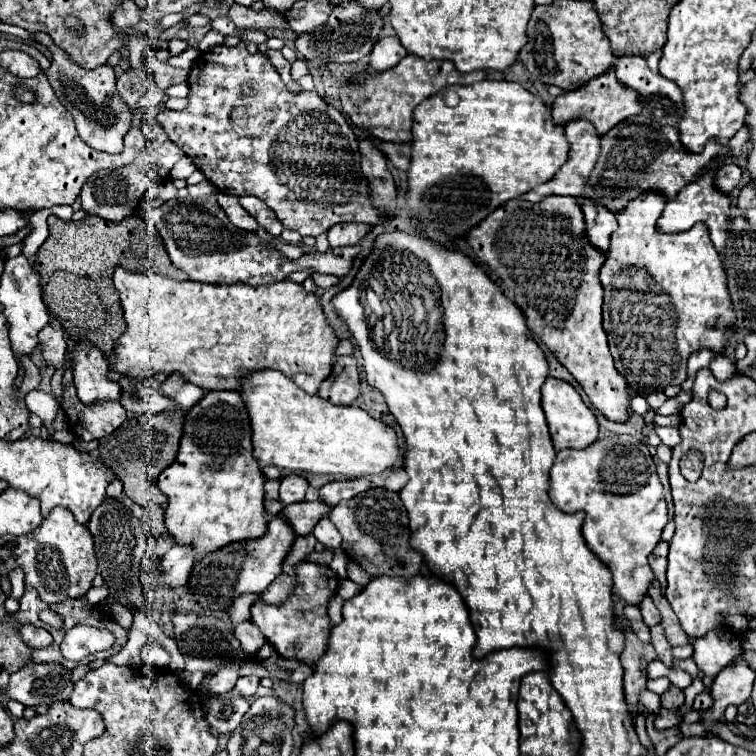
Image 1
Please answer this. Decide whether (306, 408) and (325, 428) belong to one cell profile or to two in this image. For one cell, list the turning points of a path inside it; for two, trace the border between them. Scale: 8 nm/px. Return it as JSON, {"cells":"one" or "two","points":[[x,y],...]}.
{"cells":"one","points":[[318,416]]}

